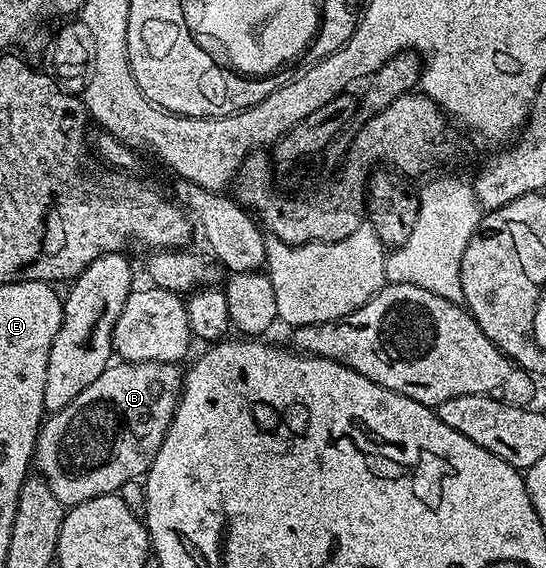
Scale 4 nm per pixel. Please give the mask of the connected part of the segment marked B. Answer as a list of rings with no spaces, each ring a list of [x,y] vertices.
[[[116,361],[77,400],[44,421],[35,441],[33,466],[64,507],[122,491],[126,482],[146,475],[183,392],[179,369],[173,362]]]

